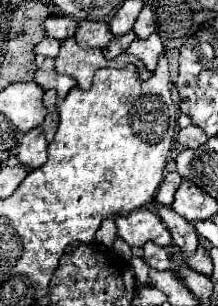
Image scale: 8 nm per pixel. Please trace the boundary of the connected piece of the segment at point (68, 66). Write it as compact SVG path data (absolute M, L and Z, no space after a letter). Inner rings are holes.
M67 38L61 42L59 56L55 58L55 70L59 74L67 74L77 80L81 90L89 90L93 82L93 74L97 68L123 68L127 64L135 64L139 68L141 78L149 78L151 72L131 54L119 54L115 60L105 60L99 48L81 48L75 38Z

